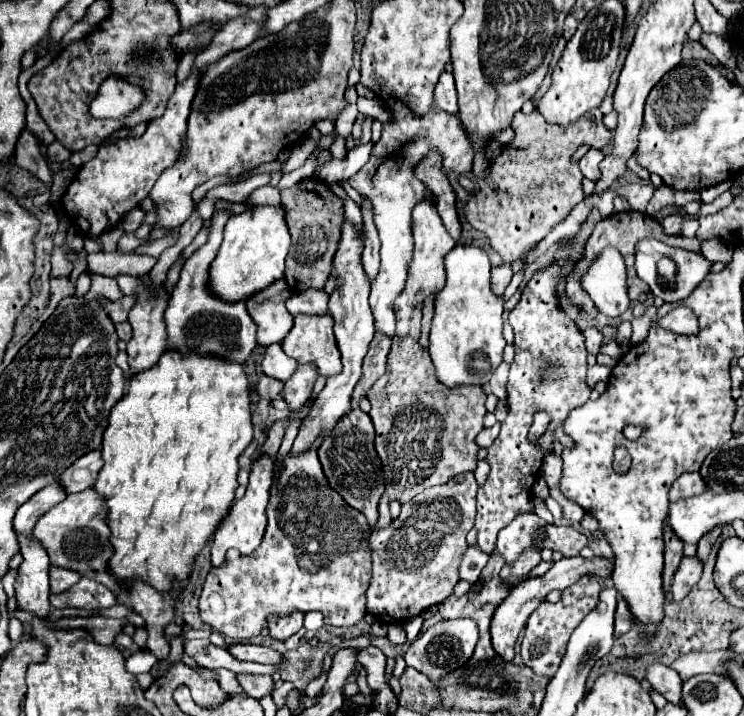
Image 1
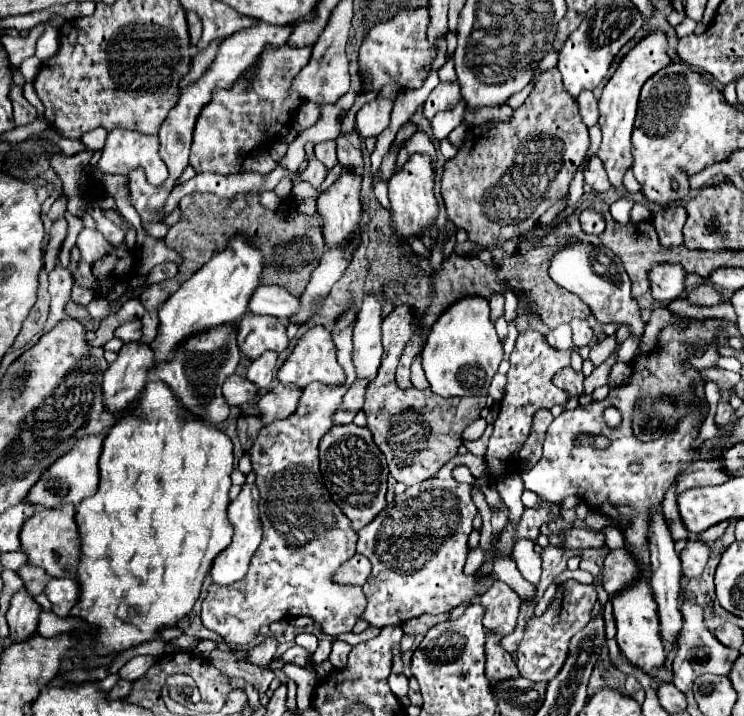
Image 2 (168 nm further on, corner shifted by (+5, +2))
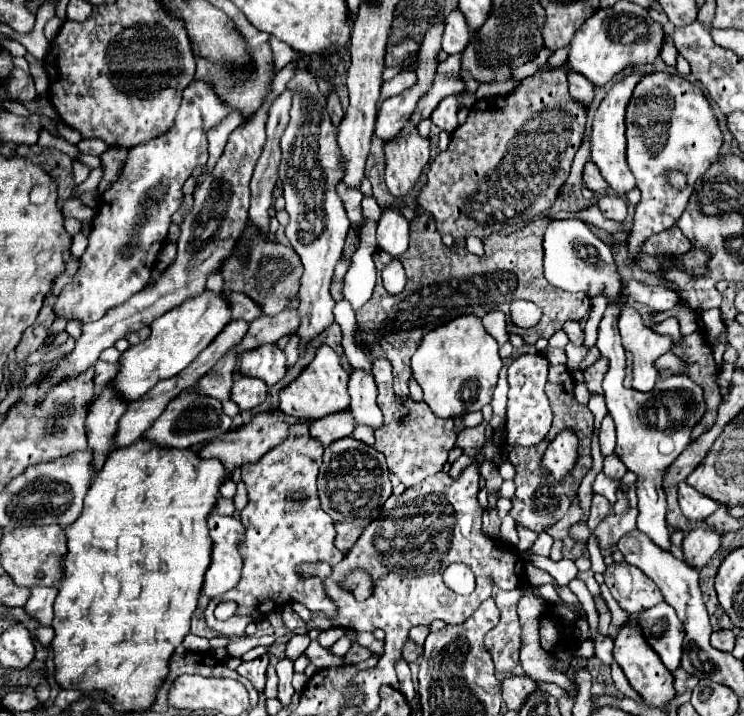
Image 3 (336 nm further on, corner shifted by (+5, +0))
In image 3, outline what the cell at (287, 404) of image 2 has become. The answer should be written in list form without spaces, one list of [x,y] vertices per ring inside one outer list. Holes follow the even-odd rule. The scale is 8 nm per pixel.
[[[269,409],[269,411],[259,411],[253,415],[251,423],[239,427],[237,431],[229,431],[225,433],[223,437],[219,437],[217,441],[205,445],[199,455],[201,457],[217,457],[225,463],[225,469],[227,469],[227,477],[231,477],[231,471],[237,467],[237,465],[243,465],[243,463],[253,463],[253,461],[259,461],[267,451],[271,451],[273,447],[277,447],[281,441],[287,439],[289,435],[289,423],[285,421],[287,415],[281,411],[281,409]]]

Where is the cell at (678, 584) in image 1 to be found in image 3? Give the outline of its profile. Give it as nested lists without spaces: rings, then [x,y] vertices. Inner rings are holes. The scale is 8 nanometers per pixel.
[[[705,527],[691,529],[683,539],[683,547],[681,547],[685,553],[683,561],[695,569],[703,569],[719,549],[719,539],[721,539],[719,533],[715,533],[713,529],[705,529]]]

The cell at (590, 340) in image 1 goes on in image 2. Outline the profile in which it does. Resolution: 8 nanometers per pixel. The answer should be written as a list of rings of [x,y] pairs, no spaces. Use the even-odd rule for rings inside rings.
[[[573,319],[571,329],[573,329],[575,347],[585,347],[585,345],[589,345],[593,341],[593,329],[587,325],[585,319]]]

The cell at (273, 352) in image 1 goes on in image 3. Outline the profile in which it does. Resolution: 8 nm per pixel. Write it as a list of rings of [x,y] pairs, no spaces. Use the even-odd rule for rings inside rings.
[[[241,377],[233,385],[231,399],[241,407],[241,411],[245,411],[245,409],[253,409],[259,403],[263,403],[265,395],[267,395],[265,381],[253,379],[253,377]]]

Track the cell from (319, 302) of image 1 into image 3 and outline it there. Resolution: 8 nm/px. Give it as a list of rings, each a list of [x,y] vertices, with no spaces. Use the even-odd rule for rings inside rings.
[[[229,293],[229,303],[231,303],[233,319],[245,319],[247,323],[251,323],[253,319],[257,319],[257,317],[263,315],[261,305],[257,305],[245,293]]]

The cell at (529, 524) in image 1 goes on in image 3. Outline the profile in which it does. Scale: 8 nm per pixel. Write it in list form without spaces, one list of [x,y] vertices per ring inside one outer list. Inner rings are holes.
[[[635,507],[627,513],[623,513],[623,515],[611,513],[607,519],[603,519],[599,523],[599,527],[593,531],[599,547],[601,549],[611,549],[613,545],[617,545],[617,541],[623,535],[635,531],[635,519],[637,519],[637,509]]]

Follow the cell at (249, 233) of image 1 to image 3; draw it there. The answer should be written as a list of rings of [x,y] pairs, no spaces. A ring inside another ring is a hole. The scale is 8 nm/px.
[[[203,291],[199,297],[191,297],[183,301],[173,311],[161,315],[151,323],[151,335],[147,341],[129,347],[121,355],[121,369],[113,379],[115,389],[127,401],[135,401],[143,397],[157,381],[169,379],[183,371],[231,321],[231,307],[227,305],[225,293]]]

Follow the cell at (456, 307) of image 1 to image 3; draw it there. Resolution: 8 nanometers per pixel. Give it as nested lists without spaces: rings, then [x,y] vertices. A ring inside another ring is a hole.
[[[461,315],[423,337],[411,359],[411,369],[425,393],[425,403],[437,417],[465,415],[491,403],[491,395],[503,367],[497,351],[497,341],[485,331],[481,319],[475,315]]]

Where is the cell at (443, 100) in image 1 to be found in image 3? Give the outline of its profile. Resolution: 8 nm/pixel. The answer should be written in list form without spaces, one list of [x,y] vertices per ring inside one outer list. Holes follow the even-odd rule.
[[[449,95],[445,99],[441,99],[441,105],[435,107],[431,121],[441,129],[441,131],[455,131],[457,129],[457,103],[459,97],[457,95]]]

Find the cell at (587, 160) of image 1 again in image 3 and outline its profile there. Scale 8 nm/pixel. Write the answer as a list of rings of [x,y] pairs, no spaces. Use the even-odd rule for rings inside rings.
[[[593,161],[585,163],[585,177],[583,179],[585,179],[585,187],[589,187],[593,193],[597,193],[597,195],[609,193],[609,185],[607,185],[605,177],[601,175],[601,169]]]

